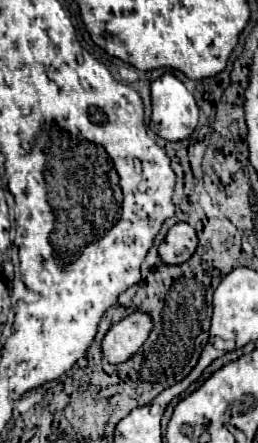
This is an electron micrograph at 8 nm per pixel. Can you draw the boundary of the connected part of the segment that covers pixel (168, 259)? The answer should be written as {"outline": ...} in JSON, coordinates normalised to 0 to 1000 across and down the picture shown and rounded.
{"outline":[[[725,503],[671,508],[640,540],[616,549],[616,580],[647,598],[702,598],[717,594],[764,562],[764,526]]]}

